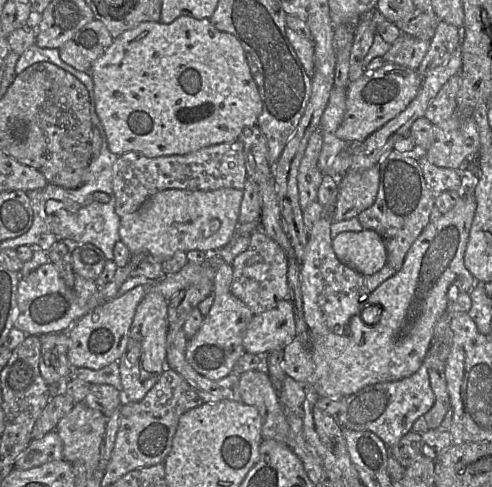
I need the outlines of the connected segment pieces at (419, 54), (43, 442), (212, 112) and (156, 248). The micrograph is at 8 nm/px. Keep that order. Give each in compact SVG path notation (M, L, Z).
M402 33L383 57L385 63L393 63L417 70L430 46L429 41L420 40Z
M50 431L43 437L30 441L15 459L14 469L27 470L61 459L64 459L63 442L55 431Z
M182 15L171 23L142 22L116 37L105 53L94 62L90 74L94 81L96 112L105 128L109 149L119 156L130 151L140 152L147 157L188 154L211 145L235 141L244 129L257 125L262 112L261 96L242 44L233 34L217 29L210 18L197 19Z
M222 188L218 190L165 189L148 198L136 211L121 217L119 235L131 255L148 253L164 260L176 251L203 250L217 252L233 238L238 225L243 190Z

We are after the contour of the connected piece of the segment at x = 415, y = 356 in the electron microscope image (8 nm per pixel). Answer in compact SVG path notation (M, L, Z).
M472 190L462 191L458 202L450 211L426 225L408 250L402 268L368 295L368 305L379 305L382 308L378 322L366 324L360 314L356 314L350 319L344 334L310 334L309 346L295 338L282 351L285 374L305 387L312 387L321 398L346 398L367 386L398 381L417 372L430 347L434 327L446 313L450 287L454 286L458 293L467 293L476 283L464 266L464 254L475 209L476 201Z

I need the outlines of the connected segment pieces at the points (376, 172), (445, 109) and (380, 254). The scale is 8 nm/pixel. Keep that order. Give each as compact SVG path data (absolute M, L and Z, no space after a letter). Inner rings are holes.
M374 165L362 171L348 171L339 180L333 221L357 217L373 205L380 183L380 169Z
M460 74L452 76L429 104L424 117L432 125L444 122L455 114L457 104L456 96L460 88L460 83Z
M370 229L341 232L332 239L338 259L363 276L378 272L387 263L387 251L381 236Z

